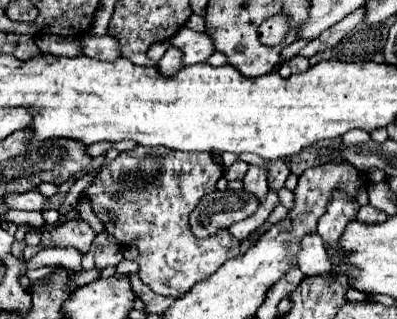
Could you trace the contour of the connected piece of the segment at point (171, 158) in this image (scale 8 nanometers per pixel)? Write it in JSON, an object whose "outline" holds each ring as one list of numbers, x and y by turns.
{"outline":[[136,145,130,151,122,151,110,165,102,167,102,171,96,175,94,183,84,191,88,195,88,199,92,201,92,209,98,217,102,217,108,209,114,211,118,225,112,225,112,227,108,225,106,231,110,235,114,235,120,245,138,247,138,251,140,251,138,275,140,275,142,283,148,285,158,295,182,297,196,283,214,275,222,263,226,263,228,259,232,259,240,253,240,247,238,247,240,241,234,243,234,239,228,231,218,231,210,239,196,239,188,227,188,215,194,211,198,201,206,193,212,193,216,189,218,167,220,165,216,165,212,155,206,151,184,153,184,151,170,151,166,147]]}

